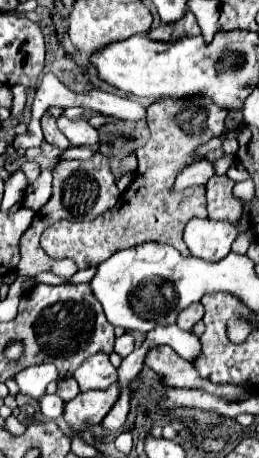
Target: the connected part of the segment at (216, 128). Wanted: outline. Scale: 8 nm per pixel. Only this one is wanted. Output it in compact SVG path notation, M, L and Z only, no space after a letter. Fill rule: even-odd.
M206 96L160 98L160 100L152 102L148 106L148 126L150 126L152 138L148 140L146 146L138 148L138 152L136 152L140 170L136 172L130 188L120 196L120 202L112 210L104 212L102 216L98 216L98 218L94 218L90 222L60 220L60 222L52 224L48 230L44 230L42 248L46 250L46 254L52 256L52 258L70 258L70 260L74 260L78 264L80 270L90 268L90 266L98 266L100 262L110 258L114 252L124 250L124 248L134 248L134 246L144 244L144 242L164 242L164 244L174 246L176 250L180 250L180 254L188 256L190 250L186 248L186 244L182 240L182 232L184 232L184 226L186 226L188 220L206 216L206 188L204 186L190 186L190 188L186 188L182 192L174 192L172 184L174 184L176 176L180 174L180 170L196 160L194 158L194 150L200 144L208 142L214 136L222 136L226 116L228 116L228 110L216 106Z

